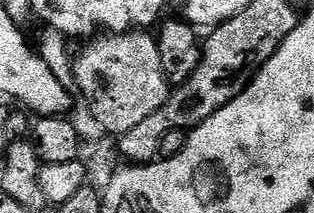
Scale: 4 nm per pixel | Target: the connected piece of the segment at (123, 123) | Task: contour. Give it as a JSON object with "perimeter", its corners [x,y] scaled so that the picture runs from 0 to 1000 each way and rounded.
{"perimeter":[[[468,141],[404,155],[331,155],[264,207],[268,244],[239,263],[232,362],[239,423],[258,427],[322,620],[379,643],[414,624],[427,587],[465,568],[529,493],[541,394],[503,268],[497,164]]]}

